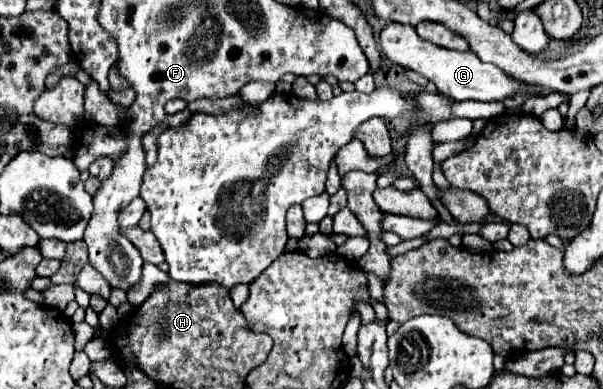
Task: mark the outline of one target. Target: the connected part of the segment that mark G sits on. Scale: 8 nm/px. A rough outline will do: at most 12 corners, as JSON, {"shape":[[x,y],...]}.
{"shape":[[389,23],[383,55],[455,101],[531,95],[519,81],[469,51],[421,39]]}

